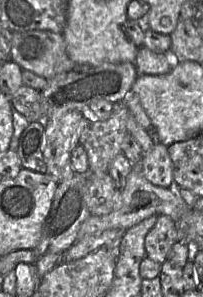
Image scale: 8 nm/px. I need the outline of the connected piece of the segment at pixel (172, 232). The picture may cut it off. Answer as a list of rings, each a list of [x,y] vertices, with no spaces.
[[[159,215],[153,228],[145,237],[146,256],[162,264],[171,249],[178,241],[183,240],[183,232],[178,223],[166,215]]]

